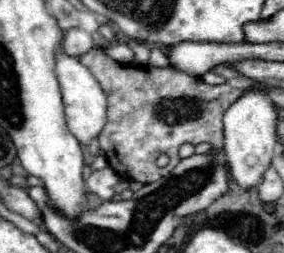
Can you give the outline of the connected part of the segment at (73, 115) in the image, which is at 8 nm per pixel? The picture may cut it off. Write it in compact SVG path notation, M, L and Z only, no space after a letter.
M65 53L57 55L57 81L61 87L63 95L63 105L65 105L65 117L67 117L67 127L69 131L77 137L77 141L87 147L91 139L95 139L107 121L107 99L97 83L97 79L91 75L91 71L79 63L77 57L69 57Z

